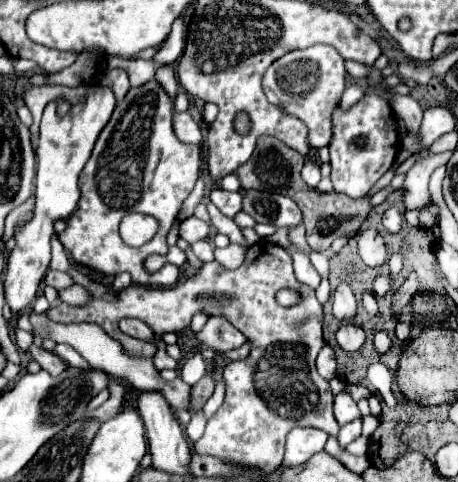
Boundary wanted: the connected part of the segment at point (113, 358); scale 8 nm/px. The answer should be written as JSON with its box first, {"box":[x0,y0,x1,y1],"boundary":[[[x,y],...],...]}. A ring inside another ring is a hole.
{"box":[30,313,190,405],"boundary":[[[30,313],[30,323],[34,327],[34,343],[42,345],[44,339],[52,339],[54,343],[68,343],[72,345],[92,367],[106,371],[108,375],[116,377],[116,379],[126,379],[130,381],[136,389],[160,389],[170,405],[188,405],[188,395],[190,395],[190,387],[186,383],[180,381],[164,381],[158,373],[158,369],[154,367],[154,357],[144,357],[144,355],[130,355],[120,341],[116,341],[114,337],[108,337],[108,333],[96,325],[96,323],[54,323],[48,319],[46,313]]]}

